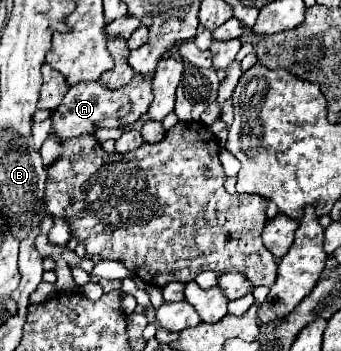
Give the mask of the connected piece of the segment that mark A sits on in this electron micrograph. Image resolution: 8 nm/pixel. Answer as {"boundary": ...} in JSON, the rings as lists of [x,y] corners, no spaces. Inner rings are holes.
{"boundary":[[[133,75],[133,79],[121,87],[121,89],[107,89],[103,83],[93,81],[93,83],[77,83],[69,87],[61,107],[53,111],[51,121],[53,121],[53,135],[57,141],[69,139],[69,137],[79,137],[85,133],[95,133],[99,127],[125,127],[129,123],[135,123],[149,107],[153,93],[151,93],[151,75]]]}

